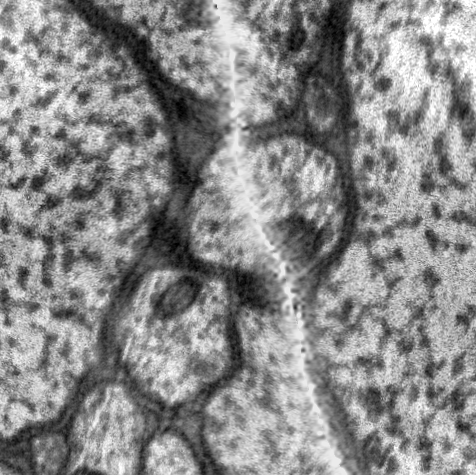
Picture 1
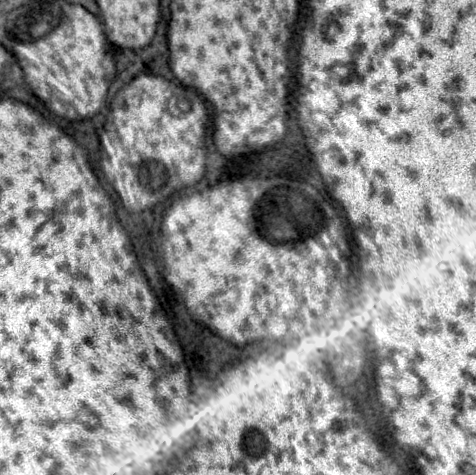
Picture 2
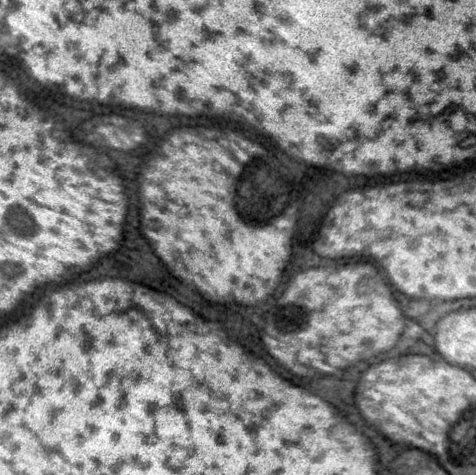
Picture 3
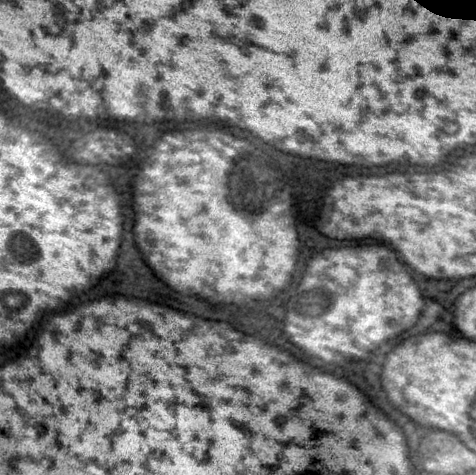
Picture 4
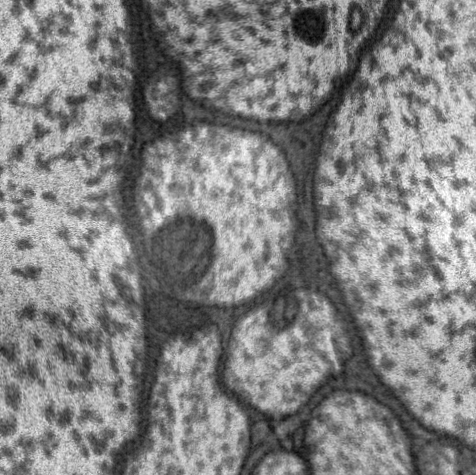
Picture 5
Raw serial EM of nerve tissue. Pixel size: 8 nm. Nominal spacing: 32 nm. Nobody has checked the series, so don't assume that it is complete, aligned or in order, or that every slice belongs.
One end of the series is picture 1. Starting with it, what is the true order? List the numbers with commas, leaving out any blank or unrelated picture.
1, 2, 3, 4, 5

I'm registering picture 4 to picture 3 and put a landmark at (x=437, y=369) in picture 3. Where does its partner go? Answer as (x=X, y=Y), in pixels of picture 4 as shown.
(x=455, y=346)

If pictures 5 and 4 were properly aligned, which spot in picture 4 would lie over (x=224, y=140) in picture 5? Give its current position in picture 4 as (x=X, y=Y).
(x=151, y=206)

